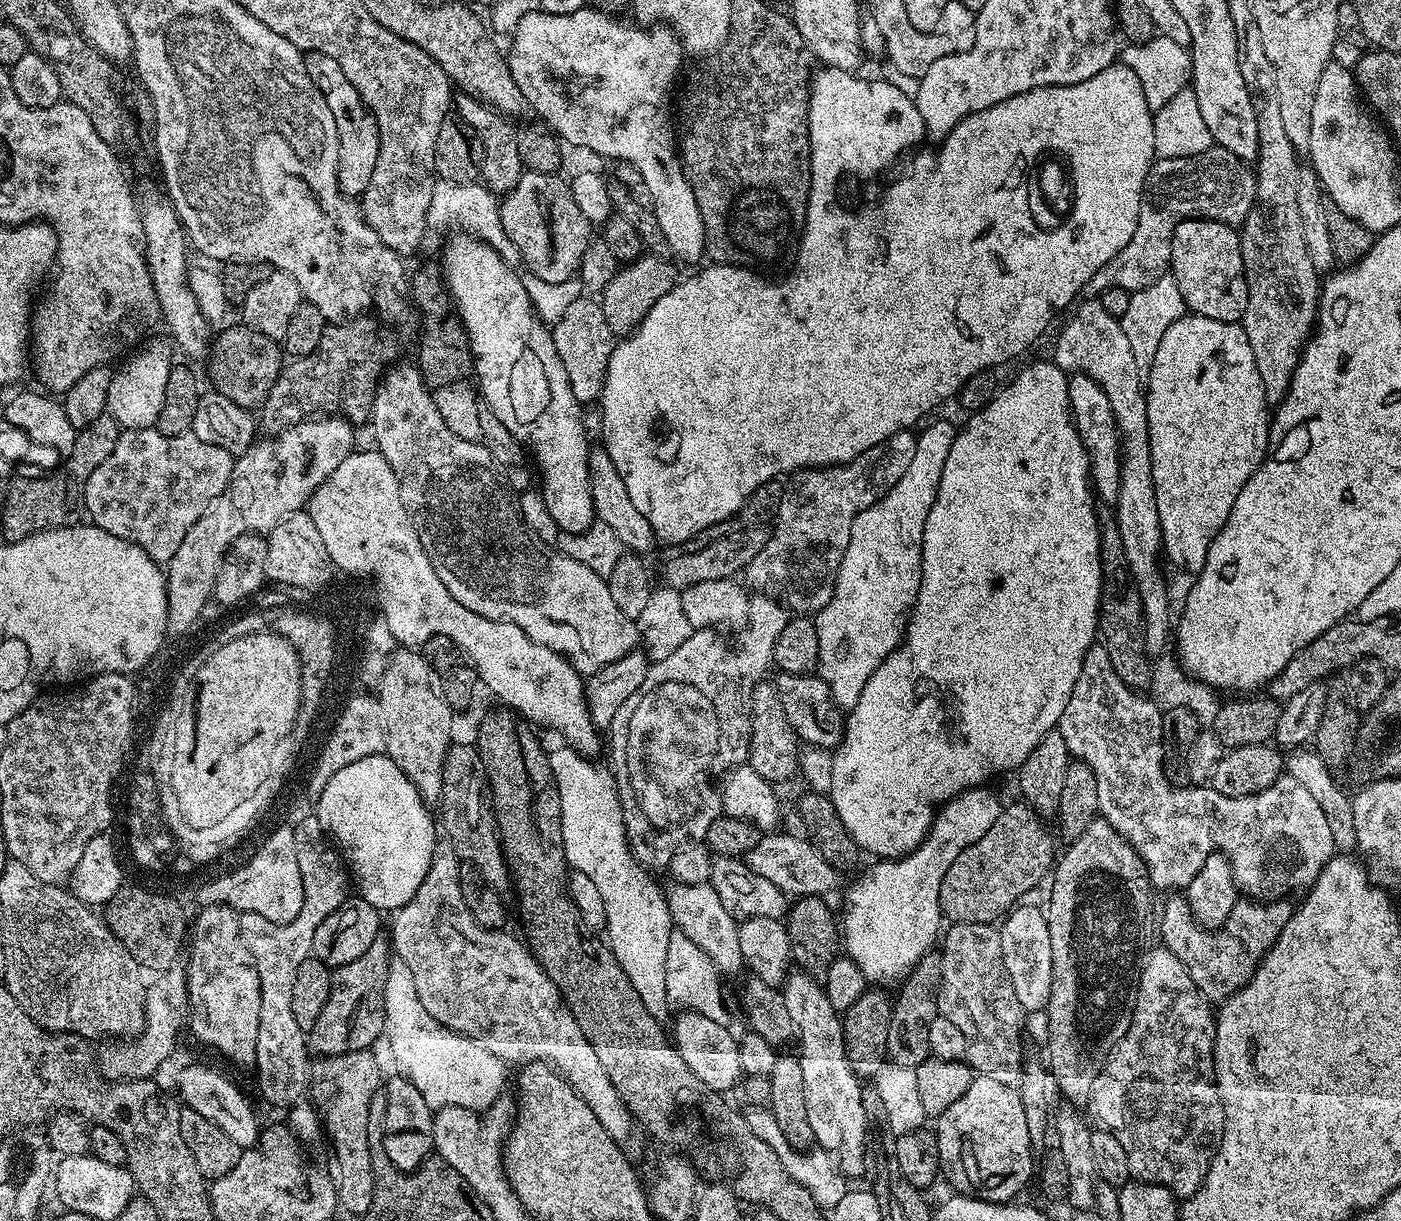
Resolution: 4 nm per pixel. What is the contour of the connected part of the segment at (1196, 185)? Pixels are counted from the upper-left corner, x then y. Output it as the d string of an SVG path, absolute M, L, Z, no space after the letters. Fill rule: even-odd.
M1213 146L1204 153L1193 157L1157 159L1144 183L1144 197L1138 210L1138 226L1134 226L1134 238L1118 250L1118 254L1086 286L1089 293L1099 294L1107 288L1121 288L1136 293L1150 286L1155 280L1162 279L1169 271L1172 262L1172 235L1174 230L1187 220L1217 220L1233 226L1243 225L1249 210L1256 204L1256 173L1247 160L1239 160L1233 152Z

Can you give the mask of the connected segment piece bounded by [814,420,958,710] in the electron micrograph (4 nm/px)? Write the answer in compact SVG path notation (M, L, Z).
M936 420L924 433L921 431L916 438L916 449L914 450L914 459L910 462L910 470L906 470L906 474L902 474L902 478L898 478L894 487L881 500L874 502L874 506L862 510L862 514L858 514L850 526L850 546L846 546L842 566L832 584L832 597L830 602L826 602L822 611L815 613L814 616L814 623L818 630L818 662L816 663L818 675L827 682L832 700L842 710L850 709L854 706L854 702L858 702L858 694L862 694L862 686L866 686L870 674L874 674L874 670L878 670L880 663L904 639L904 628L907 626L908 617L916 604L916 591L920 585L920 555L922 554L922 534L926 526L926 514L930 514L930 506L934 506L934 498L938 494L938 482L942 482L942 466L946 466L946 454L950 454L950 446L954 442L957 431L957 425L952 425L948 420Z

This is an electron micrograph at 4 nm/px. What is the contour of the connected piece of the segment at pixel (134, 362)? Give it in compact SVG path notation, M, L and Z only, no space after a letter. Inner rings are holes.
M156 340L153 344L145 343L139 350L133 351L123 361L125 364L113 371L112 378L108 381L107 415L113 416L121 429L151 428L155 425L158 414L162 414L166 382L170 379L170 370L174 367L173 345L165 340Z

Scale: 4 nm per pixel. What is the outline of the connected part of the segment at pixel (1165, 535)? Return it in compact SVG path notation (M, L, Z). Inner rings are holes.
M1185 314L1174 322L1162 336L1157 354L1146 369L1146 418L1163 555L1167 563L1169 560L1191 574L1199 574L1206 566L1210 542L1230 518L1230 510L1234 510L1234 498L1242 494L1242 486L1270 451L1270 405L1243 327L1195 314Z

